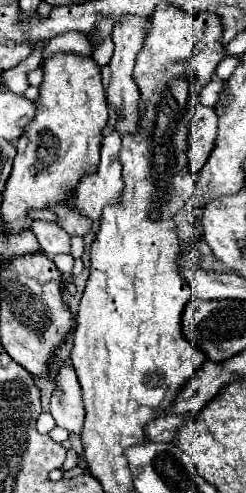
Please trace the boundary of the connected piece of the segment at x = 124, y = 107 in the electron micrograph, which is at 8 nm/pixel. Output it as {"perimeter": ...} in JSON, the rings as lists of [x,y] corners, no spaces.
{"perimeter":[[[123,18],[123,22],[115,22],[113,26],[113,42],[115,42],[115,52],[113,52],[113,58],[109,62],[109,68],[111,68],[111,86],[107,90],[107,100],[109,104],[115,106],[117,114],[121,116],[119,122],[117,122],[117,132],[119,134],[127,134],[127,132],[135,132],[137,130],[137,108],[139,108],[139,90],[133,82],[133,66],[135,66],[135,56],[137,52],[143,48],[143,42],[145,42],[145,36],[151,28],[151,18],[147,18],[147,22],[143,22],[143,18]]]}

